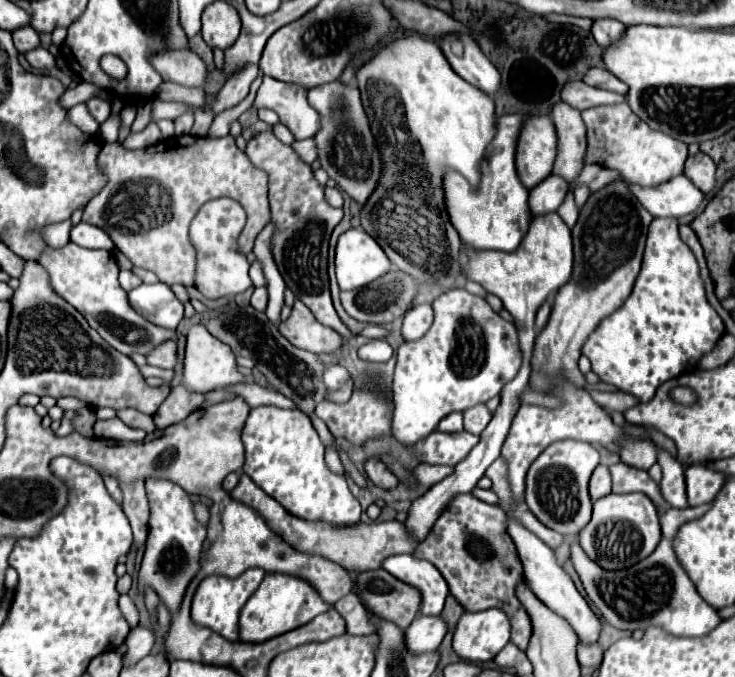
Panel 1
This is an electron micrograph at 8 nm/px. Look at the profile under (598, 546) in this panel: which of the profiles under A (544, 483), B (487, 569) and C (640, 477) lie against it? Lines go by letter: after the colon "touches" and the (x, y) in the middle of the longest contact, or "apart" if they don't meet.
A: touches (590, 518)
B: apart
C: touches (643, 494)

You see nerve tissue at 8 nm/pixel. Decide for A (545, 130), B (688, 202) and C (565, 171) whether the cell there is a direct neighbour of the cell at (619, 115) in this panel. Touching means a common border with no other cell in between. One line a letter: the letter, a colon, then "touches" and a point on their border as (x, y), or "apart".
A: apart
B: touches (656, 185)
C: touches (586, 137)

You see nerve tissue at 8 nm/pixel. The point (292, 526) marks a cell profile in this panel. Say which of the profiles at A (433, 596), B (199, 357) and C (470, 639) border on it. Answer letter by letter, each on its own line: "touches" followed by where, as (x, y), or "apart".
A: touches (393, 555)
B: apart
C: apart

